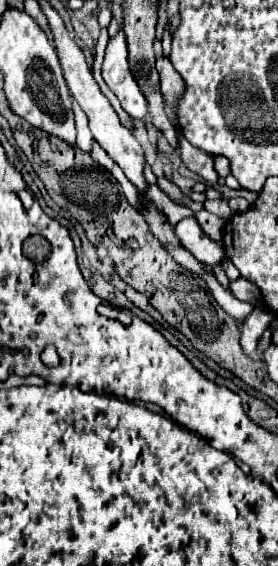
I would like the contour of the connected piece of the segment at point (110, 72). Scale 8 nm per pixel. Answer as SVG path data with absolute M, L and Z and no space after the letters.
M122 30L108 40L102 62L102 76L108 88L118 96L122 108L132 118L144 118L148 114L148 102L136 86L132 72L128 68L128 50Z

